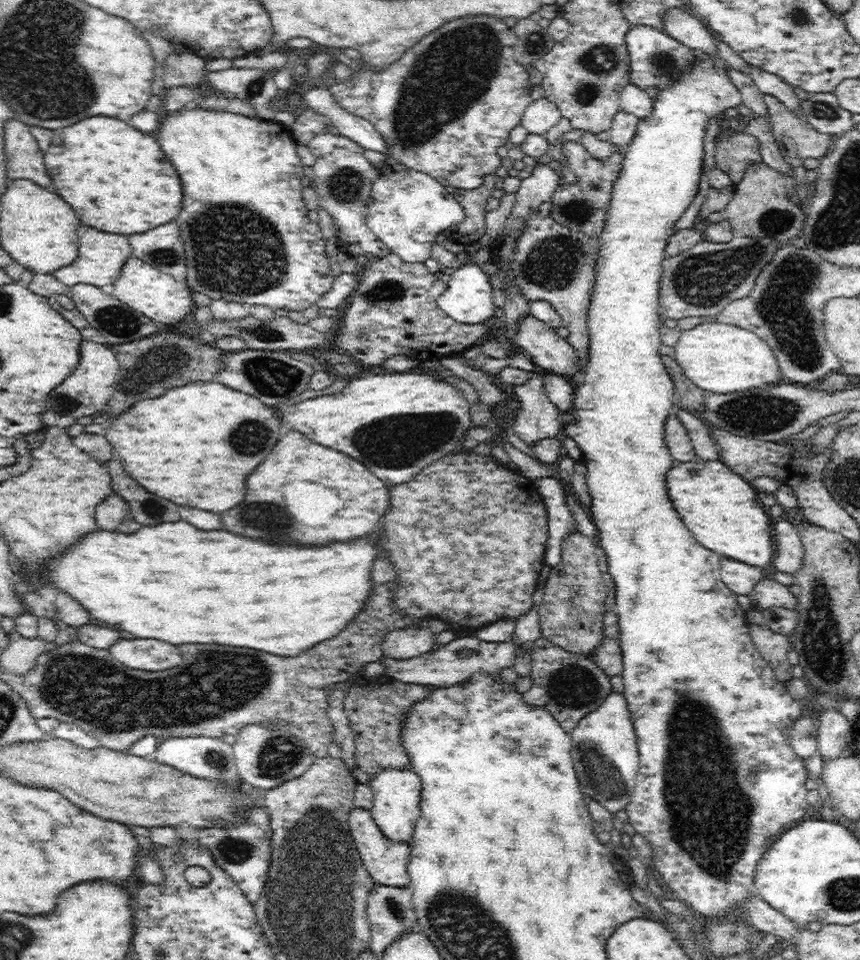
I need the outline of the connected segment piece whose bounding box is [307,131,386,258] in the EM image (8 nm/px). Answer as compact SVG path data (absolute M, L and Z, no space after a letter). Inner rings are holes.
M328 131L316 134L307 147L316 156L316 164L313 166L314 178L309 184L318 195L320 207L331 214L334 225L338 227L340 250L346 254L354 254L356 258L364 254L364 250L370 250L370 244L374 244L378 252L386 254L382 241L378 242L374 238L374 233L372 234L366 222L370 205L366 200L371 197L372 186L378 179L379 169L362 155L365 148L345 136Z

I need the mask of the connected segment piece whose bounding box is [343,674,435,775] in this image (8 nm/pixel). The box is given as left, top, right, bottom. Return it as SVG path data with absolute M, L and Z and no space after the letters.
M386 674L376 677L356 676L355 682L347 690L343 707L354 737L357 768L369 775L377 775L388 768L410 768L408 755L401 745L401 724L405 712L434 689L434 685L400 682Z

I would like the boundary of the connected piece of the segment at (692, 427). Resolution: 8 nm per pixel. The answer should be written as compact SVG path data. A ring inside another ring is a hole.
M673 408L675 415L680 419L688 431L695 453L698 457L715 461L719 459L719 452L712 438L711 429L700 418L696 418L693 411L688 409Z

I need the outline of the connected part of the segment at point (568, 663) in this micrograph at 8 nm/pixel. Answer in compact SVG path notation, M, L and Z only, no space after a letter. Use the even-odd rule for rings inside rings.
M546 637L535 640L531 649L531 677L534 684L522 693L522 699L530 705L542 707L554 715L560 726L571 733L578 721L598 708L612 693L610 677L604 674L591 656L567 652Z

